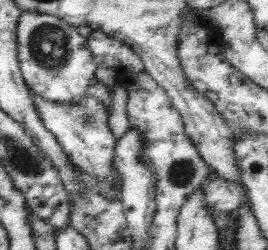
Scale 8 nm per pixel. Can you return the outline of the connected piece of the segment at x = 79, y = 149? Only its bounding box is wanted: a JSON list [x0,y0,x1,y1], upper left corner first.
[30,91,120,199]

